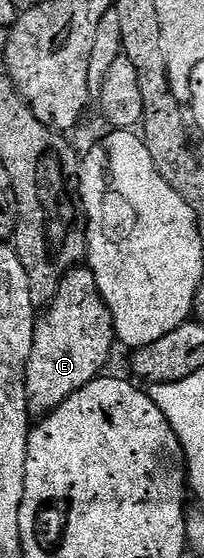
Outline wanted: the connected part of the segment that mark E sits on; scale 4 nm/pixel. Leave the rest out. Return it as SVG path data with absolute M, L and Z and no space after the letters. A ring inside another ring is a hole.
M88 267L67 271L43 313L34 327L32 355L26 365L26 403L34 415L50 413L80 387L96 380L116 346L112 315Z

